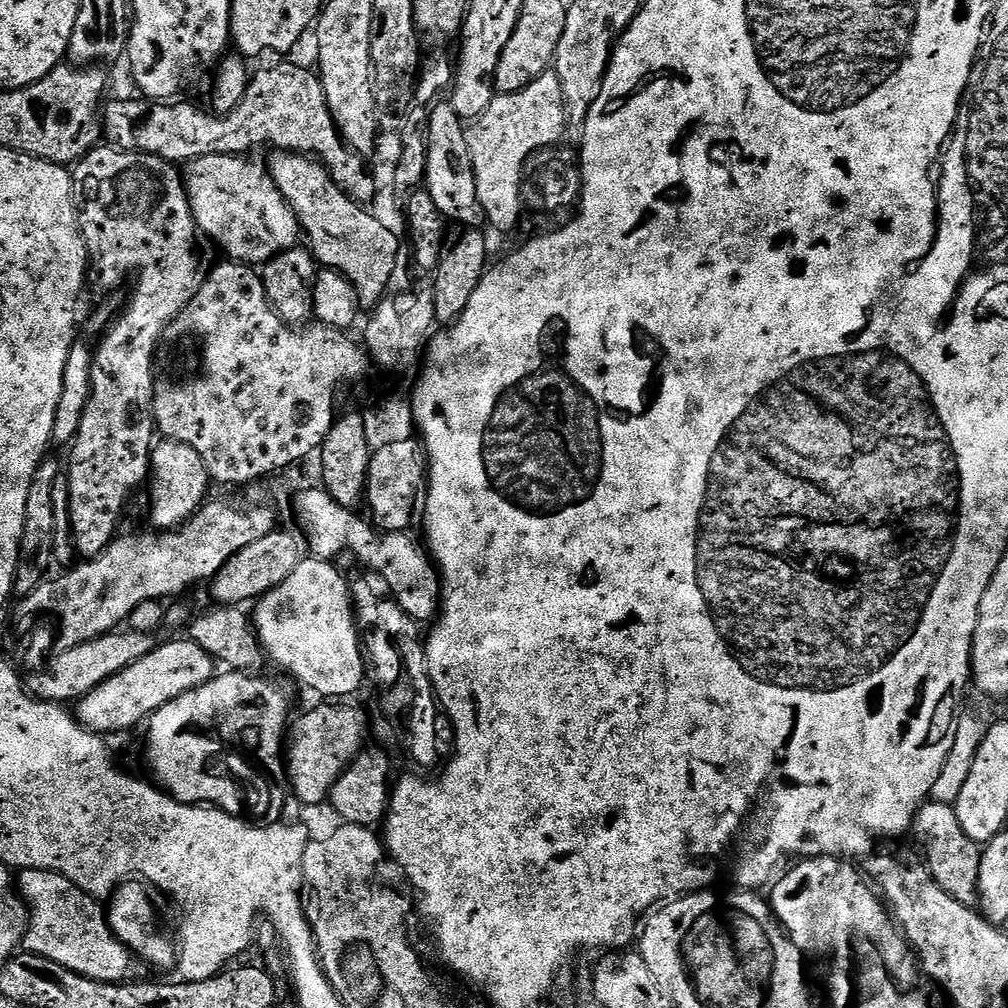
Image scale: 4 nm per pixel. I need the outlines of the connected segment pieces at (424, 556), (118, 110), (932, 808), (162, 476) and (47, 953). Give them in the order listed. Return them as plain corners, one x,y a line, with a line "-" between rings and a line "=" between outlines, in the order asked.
316,486
316,488
308,488
305,492
300,492
296,496
296,516
300,519
300,524
298,523
299,531
303,532
304,536
308,540
308,551
311,553
313,557
317,560
331,560
335,561
337,559
336,556
340,556
343,552
349,552
350,555
353,556
354,559
357,560
360,564
365,564
367,571
369,573
376,573
381,575
382,578
389,583
390,590
392,591
392,596
395,601
404,608
408,615
412,616
412,619
417,622
424,622
424,620
429,620
429,622
435,621
437,619
438,613
442,608
442,577
429,553
426,551
425,545
423,543
420,544
415,540
415,535
409,534
407,532
390,532
387,530
381,531
382,534
379,536
378,533
375,532
374,529
371,528
370,525
367,524
366,521
363,520
362,517
356,516
360,514
353,514
349,509
343,508
342,506
338,506
338,502
334,502
334,498
330,495
329,492
325,492
323,487
=
276,64
265,72
251,77
243,102
226,116
217,116
209,111
182,102
153,102
146,98
136,100
109,100
101,109
102,132
113,147
124,151
153,153
164,160
175,164
184,164
208,155
243,155
252,148
272,144
279,151
298,152
301,155
316,157
332,174
332,180
356,203
368,204
376,194
375,180
369,169
364,166
365,159
359,153
352,151
341,138
333,120
333,114
326,102
325,88
319,75
300,64
=
935,802
925,804
916,815
914,832
920,835
920,840
924,843
923,859
938,886
942,886
942,890
963,904
973,905
978,898
983,853
981,847
962,830
955,807
=
167,438
161,439
152,450
152,466
150,469
150,485
152,484
152,520
157,529
179,530
204,507
208,496
210,477
206,470
206,462
202,462
202,454
194,450
186,442
178,442
=
23,869
18,876
18,891
28,906
28,932
22,945
25,953
50,958
58,966
98,982
122,984
133,979
134,954
112,933
101,901
88,896
70,878
50,870

